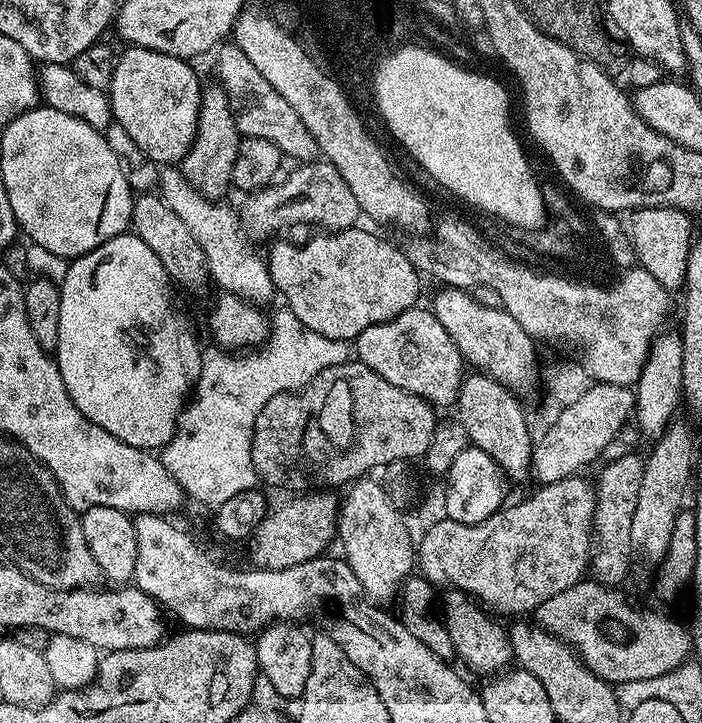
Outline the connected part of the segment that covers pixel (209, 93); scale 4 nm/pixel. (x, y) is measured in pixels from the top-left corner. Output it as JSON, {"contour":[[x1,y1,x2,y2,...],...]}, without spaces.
{"contour":[[219,83,205,87,200,93,200,113,198,114,198,130,194,134,194,142,190,150,180,160,180,172,190,183,209,198,224,198,232,188,234,174,234,158,238,158,238,146,242,137,234,122,234,114,230,110,229,99,220,89]]}

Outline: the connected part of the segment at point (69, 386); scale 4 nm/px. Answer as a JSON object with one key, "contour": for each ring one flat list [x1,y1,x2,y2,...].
{"contour":[[135,234,115,236,110,238,110,242,90,250,86,255,75,257,69,263,68,273,59,286,60,313,58,314,58,342,54,359,62,374,62,382,66,382,66,390,70,394,74,406,78,406,78,410,82,410,82,414,86,414,86,418,90,418,90,422,102,426,102,430,106,430,110,434,114,434,114,438,126,442,126,446,145,450,163,448,176,429,176,421,179,420,180,413,183,412,184,405,189,399,190,390,195,389,196,380,200,377,202,348,201,345,196,345,196,336,192,333,187,318,180,313,175,298,172,297,174,284,168,279,162,262,158,262,158,254,154,254,154,250,150,250,150,246,146,246,146,242,142,242,142,238,138,238]]}

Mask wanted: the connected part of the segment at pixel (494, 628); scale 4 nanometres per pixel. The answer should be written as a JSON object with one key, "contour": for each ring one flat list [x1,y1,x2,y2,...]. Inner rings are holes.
{"contour":[[449,588,442,596,442,619,454,642,456,656,464,664,469,664,482,678,492,678,505,671,513,663,512,647,508,637,508,628,500,625,499,619,493,618,482,607,480,601,473,600,462,590],[444,604,444,612,443,612]]}

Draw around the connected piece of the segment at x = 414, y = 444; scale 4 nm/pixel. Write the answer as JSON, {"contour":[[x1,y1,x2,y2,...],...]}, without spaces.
{"contour":[[350,358,345,364,335,364,329,368,324,368,315,376,306,387,294,392,280,392,266,406,262,406,262,414,254,422,254,434,252,435,252,465,256,471,257,477,268,484,273,484,276,488,289,488,289,493,304,494,309,490,328,490,333,486,331,484,344,484,355,481,363,477,371,468,383,470,388,464,396,461,412,462,412,459,423,457,424,452,430,446,430,438,434,438,434,430,438,423,438,412,428,401,410,394,406,390,398,390,398,386,390,386,386,378,379,374,374,374,370,366,361,364,355,359]]}

